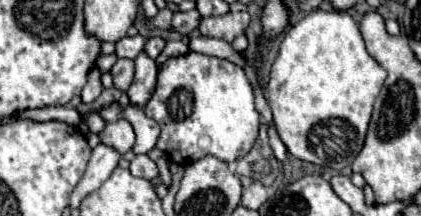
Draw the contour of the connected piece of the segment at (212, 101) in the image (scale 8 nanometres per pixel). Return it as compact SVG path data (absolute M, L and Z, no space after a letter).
M197 52L169 58L161 66L157 88L145 108L145 114L163 124L157 148L175 164L187 164L207 154L223 162L235 162L251 150L259 130L253 86L245 70L229 60Z

